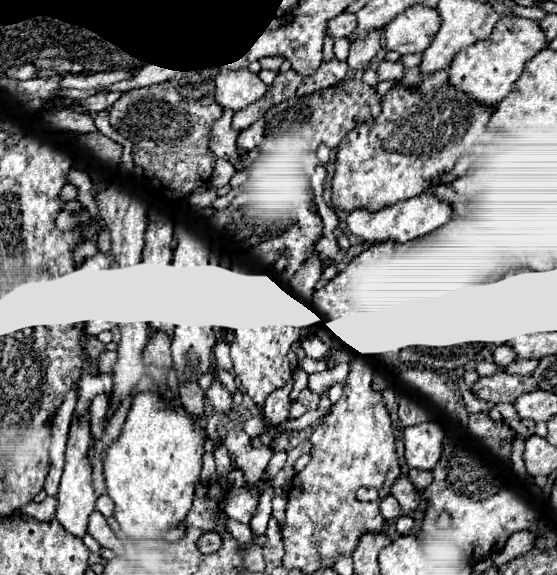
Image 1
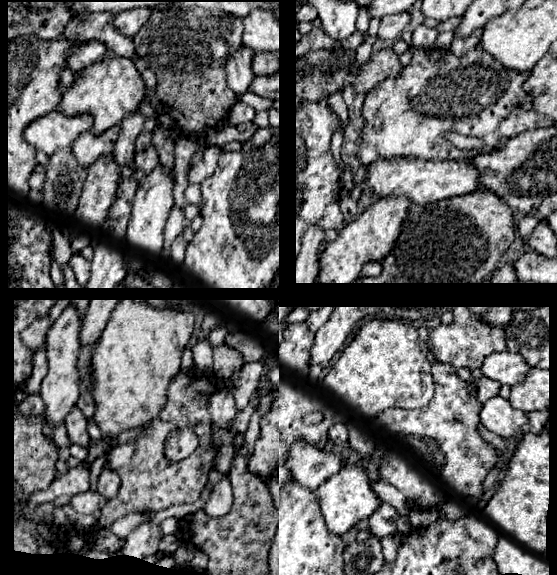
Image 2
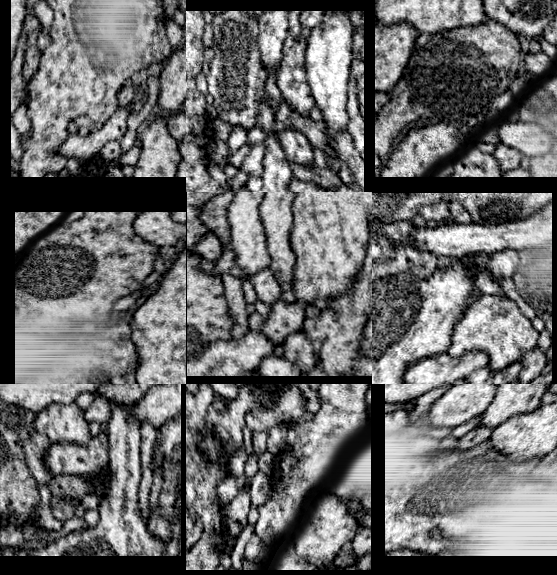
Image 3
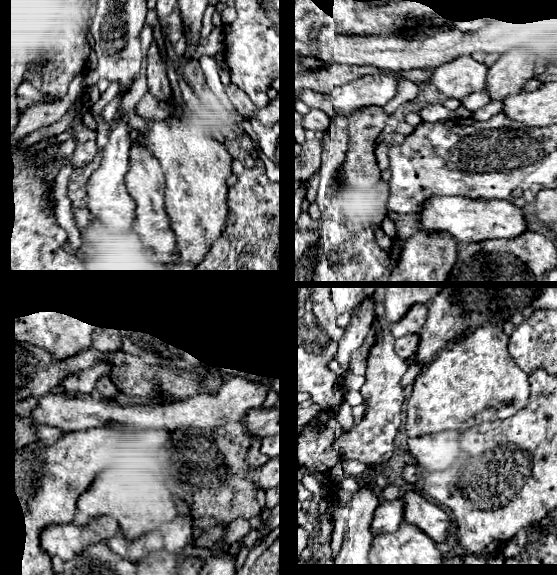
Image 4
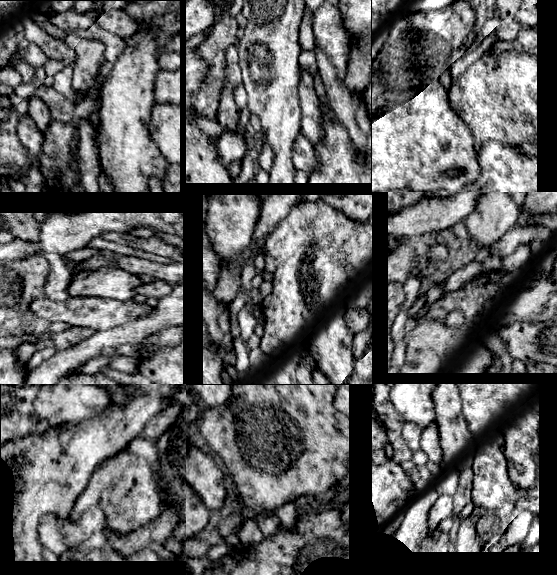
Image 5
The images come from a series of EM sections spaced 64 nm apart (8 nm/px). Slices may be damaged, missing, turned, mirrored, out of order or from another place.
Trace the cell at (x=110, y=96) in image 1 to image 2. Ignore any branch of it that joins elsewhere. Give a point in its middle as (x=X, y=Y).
(x=129, y=22)

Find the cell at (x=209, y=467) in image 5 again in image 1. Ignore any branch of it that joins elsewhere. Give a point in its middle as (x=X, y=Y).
(x=406, y=493)

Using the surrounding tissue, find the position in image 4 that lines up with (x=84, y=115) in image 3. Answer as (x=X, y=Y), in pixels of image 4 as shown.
(x=305, y=392)

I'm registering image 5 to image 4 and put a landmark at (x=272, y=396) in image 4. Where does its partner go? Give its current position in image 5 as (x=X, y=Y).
(x=91, y=241)

